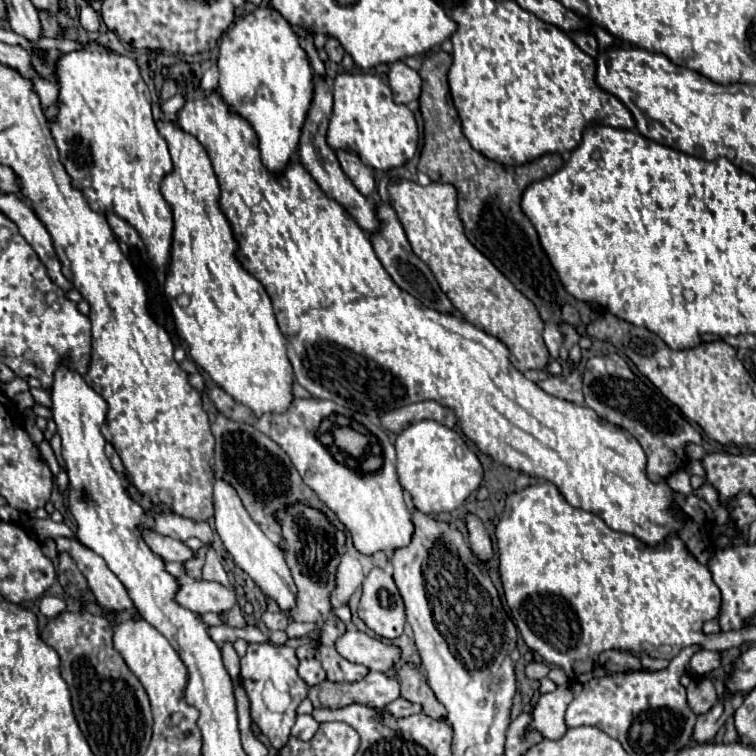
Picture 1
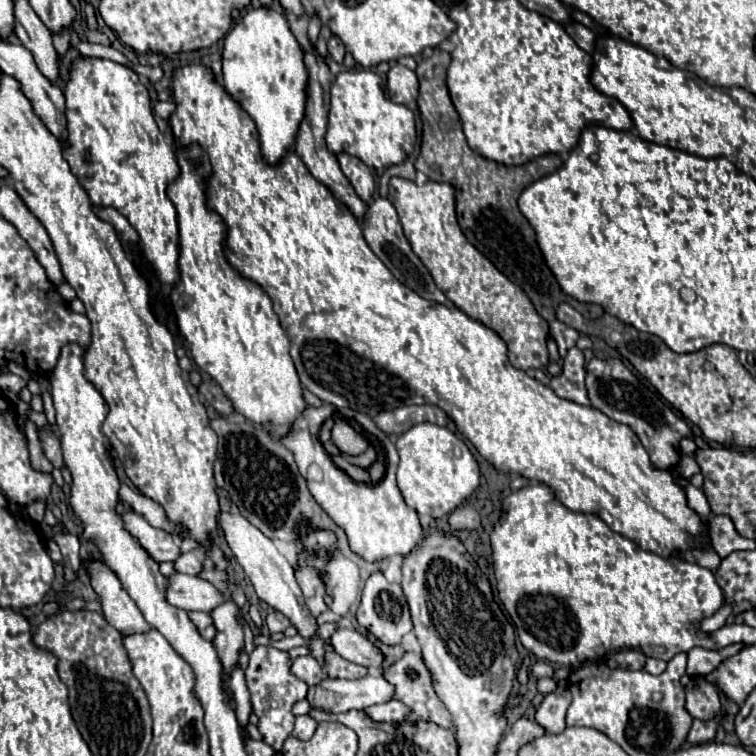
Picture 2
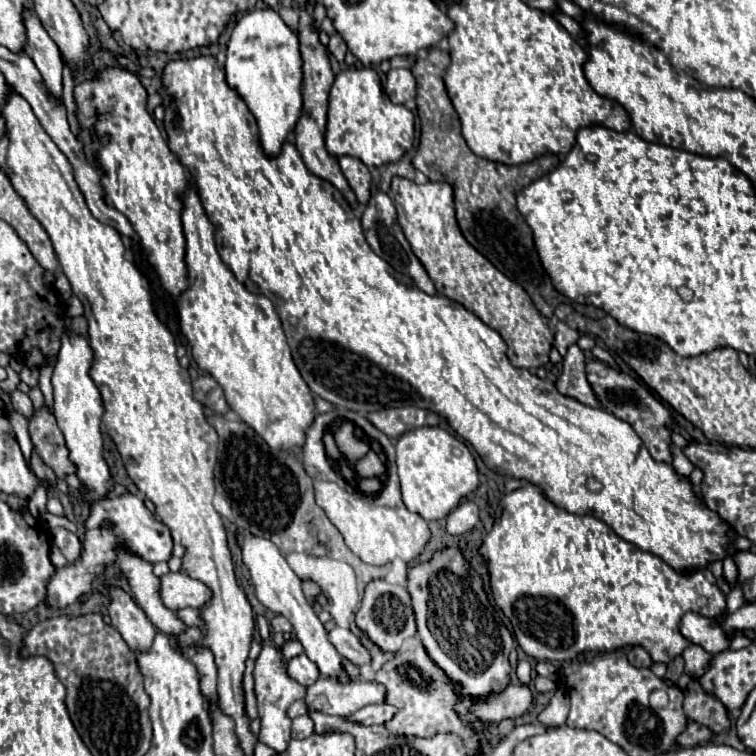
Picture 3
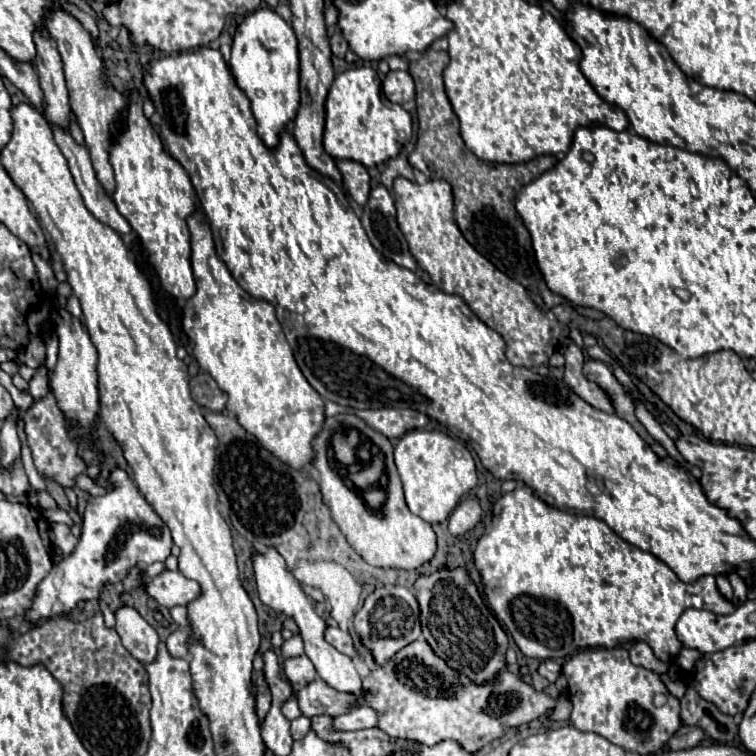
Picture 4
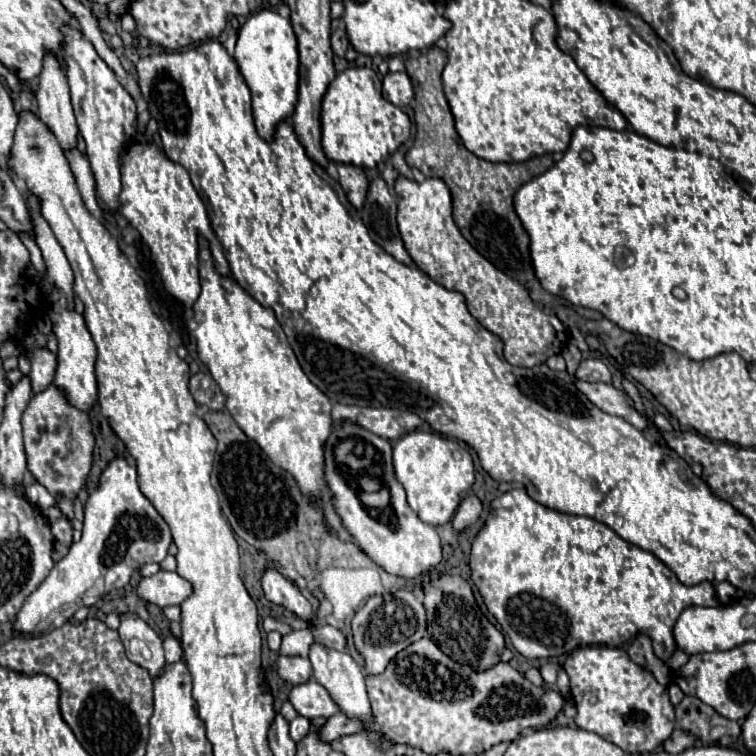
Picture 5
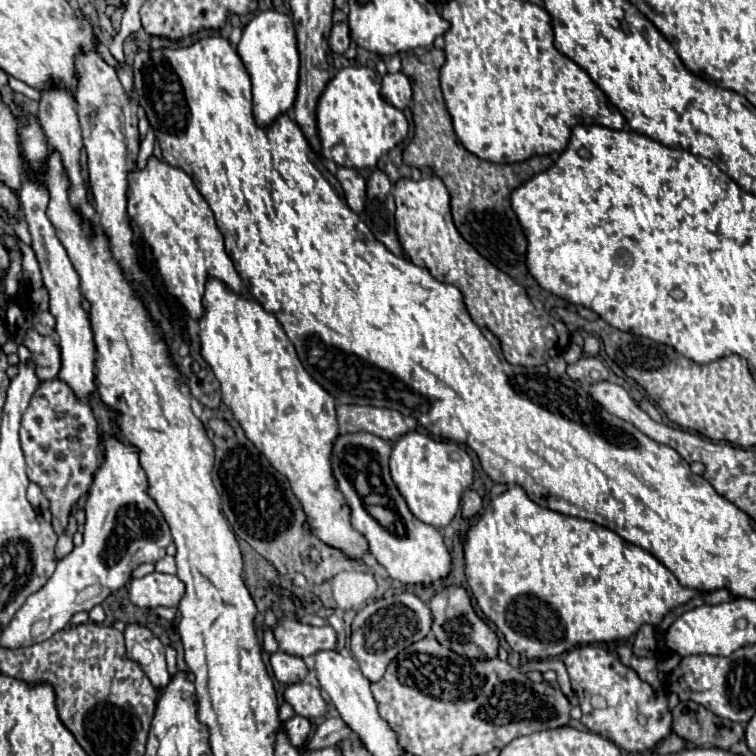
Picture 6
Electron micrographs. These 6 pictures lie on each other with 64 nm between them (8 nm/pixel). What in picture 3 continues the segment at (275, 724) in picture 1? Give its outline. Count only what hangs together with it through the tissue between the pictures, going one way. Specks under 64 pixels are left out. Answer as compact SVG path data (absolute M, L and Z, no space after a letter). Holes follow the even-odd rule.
M270 644L262 646L262 650L254 662L252 676L254 676L254 694L258 700L258 714L260 714L260 736L258 736L258 740L268 744L276 752L284 752L284 748L288 746L288 740L290 740L290 730L292 730L292 720L288 718L286 708L294 700L304 698L306 688L286 674L286 660L284 660L280 648L270 646Z

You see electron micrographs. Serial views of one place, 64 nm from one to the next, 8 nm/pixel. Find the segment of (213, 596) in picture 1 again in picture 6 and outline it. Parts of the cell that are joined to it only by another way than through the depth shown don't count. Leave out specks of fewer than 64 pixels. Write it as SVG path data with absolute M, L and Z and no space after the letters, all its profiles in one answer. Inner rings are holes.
M152 572L144 578L130 582L130 600L140 608L156 606L178 606L186 592L186 584L172 574Z

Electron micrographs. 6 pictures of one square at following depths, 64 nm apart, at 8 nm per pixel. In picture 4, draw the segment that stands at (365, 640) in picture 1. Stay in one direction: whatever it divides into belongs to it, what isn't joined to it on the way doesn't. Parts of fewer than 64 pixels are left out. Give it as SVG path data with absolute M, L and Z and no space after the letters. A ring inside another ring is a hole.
M338 626L336 628L326 628L326 640L342 654L350 656L350 658L360 658L358 650L354 648L354 640L350 636L350 632L346 630L340 630Z

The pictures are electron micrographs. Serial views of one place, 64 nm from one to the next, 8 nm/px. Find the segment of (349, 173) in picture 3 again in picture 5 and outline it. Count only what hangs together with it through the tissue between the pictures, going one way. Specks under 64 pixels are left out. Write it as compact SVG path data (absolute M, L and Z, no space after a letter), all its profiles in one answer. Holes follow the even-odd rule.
M336 164L340 174L340 186L344 188L350 204L354 208L362 208L368 192L368 178L362 168L354 164Z

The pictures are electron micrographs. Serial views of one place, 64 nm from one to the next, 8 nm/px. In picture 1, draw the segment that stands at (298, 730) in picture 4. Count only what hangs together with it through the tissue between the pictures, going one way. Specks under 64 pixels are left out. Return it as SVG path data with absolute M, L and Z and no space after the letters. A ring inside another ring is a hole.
M304 714L304 716L296 718L296 724L292 728L292 736L300 738L300 740L310 740L316 734L316 730L318 730L318 722L312 716Z

